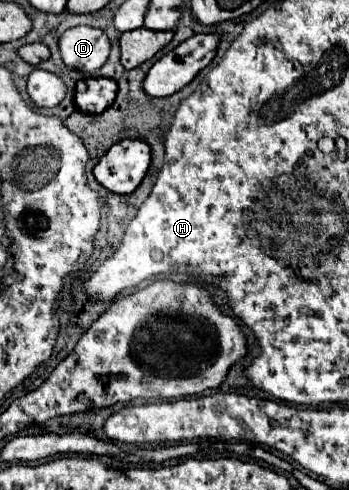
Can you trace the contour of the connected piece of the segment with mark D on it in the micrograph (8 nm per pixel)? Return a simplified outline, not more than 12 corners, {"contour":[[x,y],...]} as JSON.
{"contour":[[95,27],[67,29],[59,53],[69,69],[93,73],[109,57]]}

